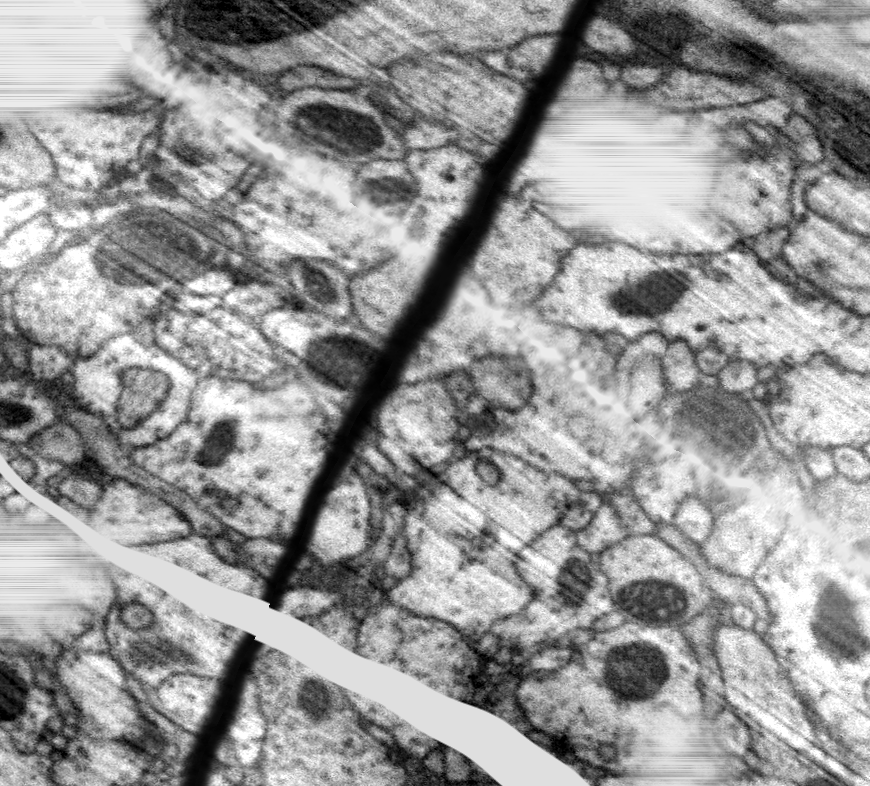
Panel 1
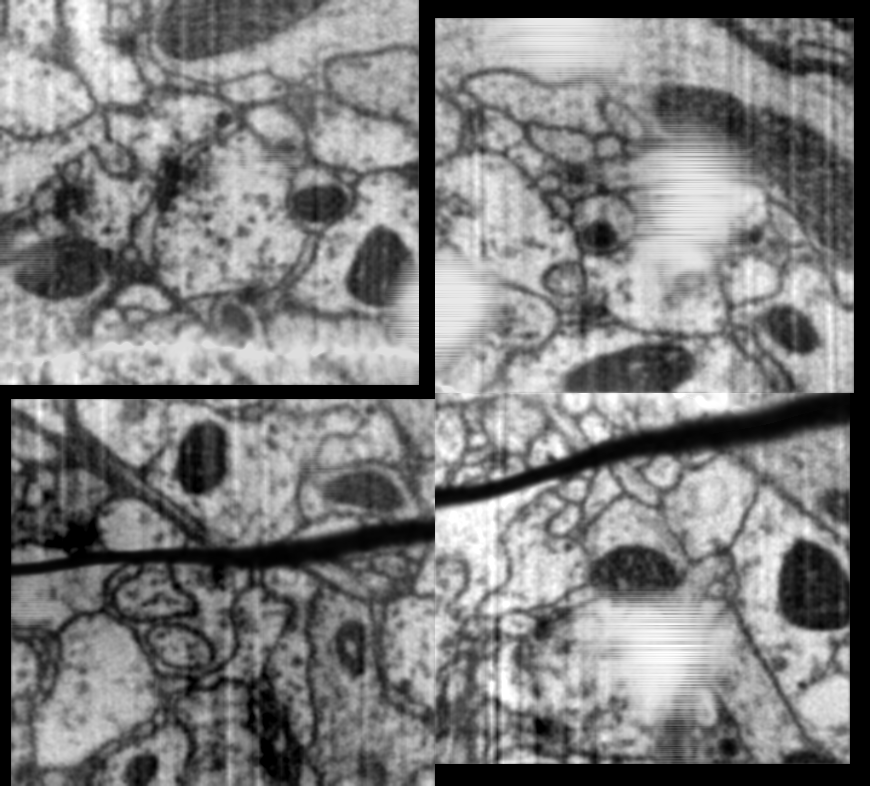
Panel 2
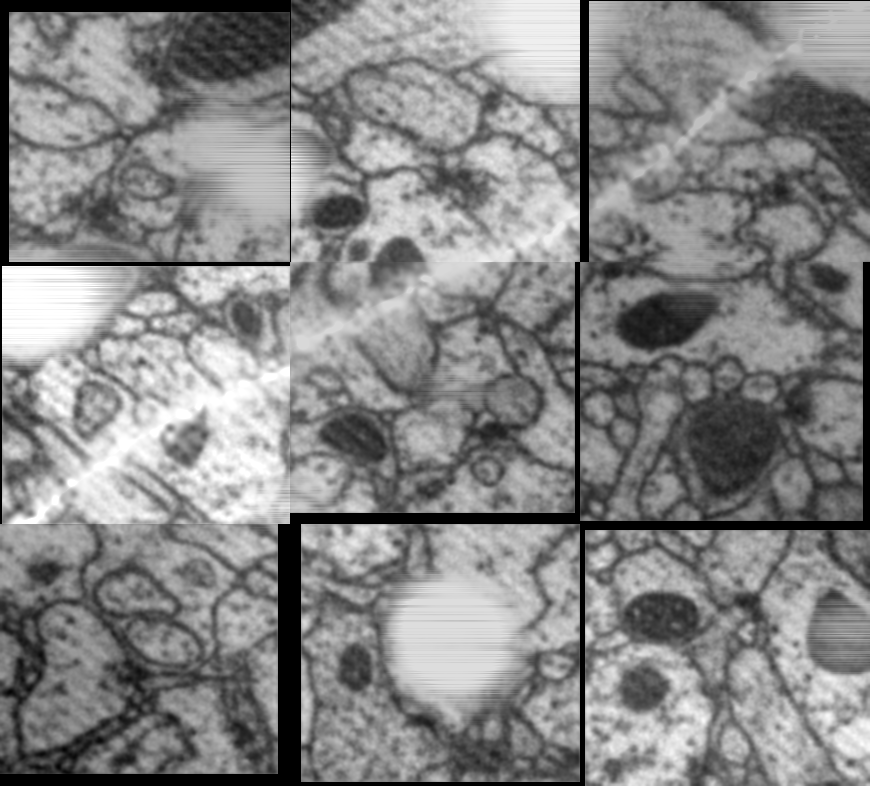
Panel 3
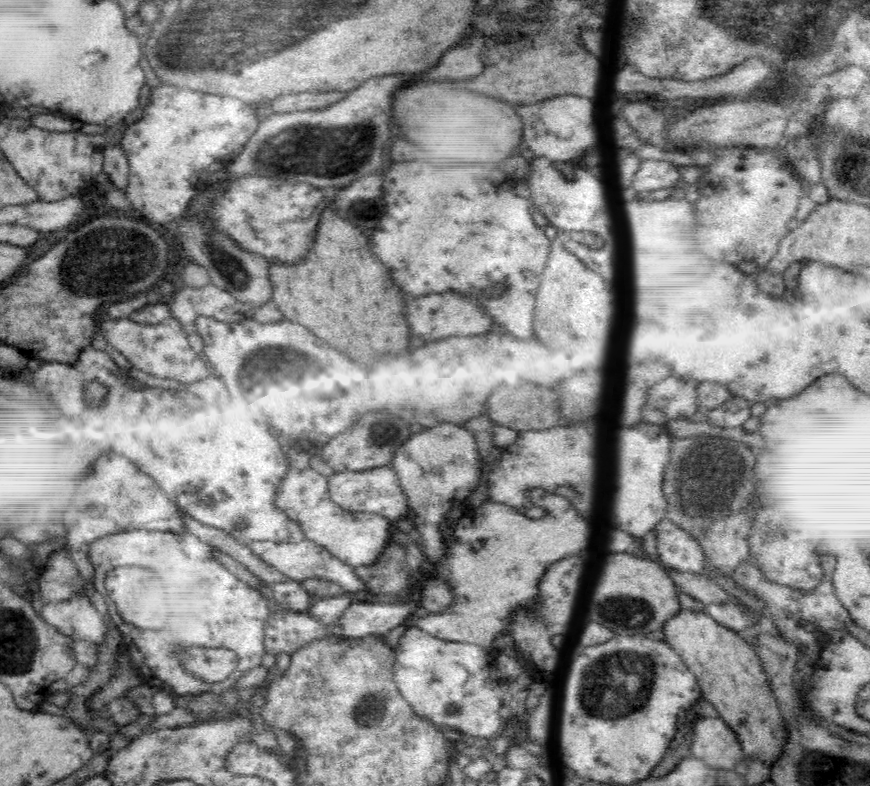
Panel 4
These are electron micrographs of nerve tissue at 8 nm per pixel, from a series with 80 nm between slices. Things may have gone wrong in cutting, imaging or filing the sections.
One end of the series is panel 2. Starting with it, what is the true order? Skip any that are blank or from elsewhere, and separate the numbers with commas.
2, 3, 1, 4

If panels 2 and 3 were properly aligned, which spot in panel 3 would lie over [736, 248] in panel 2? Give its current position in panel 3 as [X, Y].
[782, 205]

